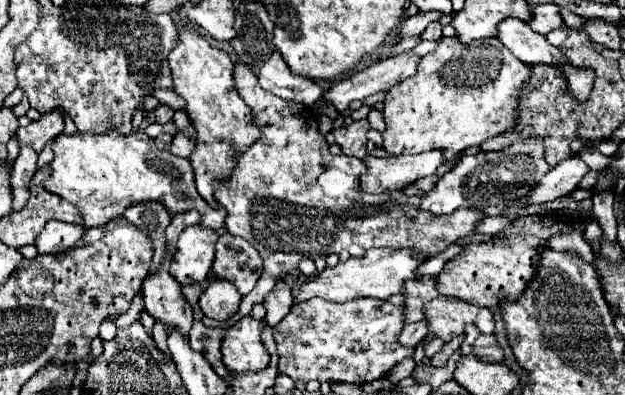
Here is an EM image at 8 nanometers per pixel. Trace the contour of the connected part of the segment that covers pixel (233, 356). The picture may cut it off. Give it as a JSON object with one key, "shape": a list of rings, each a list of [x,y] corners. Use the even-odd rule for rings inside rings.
{"shape":[[[242,317],[222,337],[222,363],[232,373],[260,371],[268,365],[270,355],[260,341],[260,321]]]}

